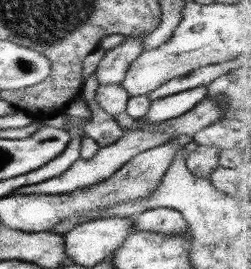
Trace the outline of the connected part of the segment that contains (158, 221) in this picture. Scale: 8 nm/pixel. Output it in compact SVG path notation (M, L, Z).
M166 207L143 211L132 217L132 220L137 231L154 231L162 235L180 236L188 228L179 211Z

